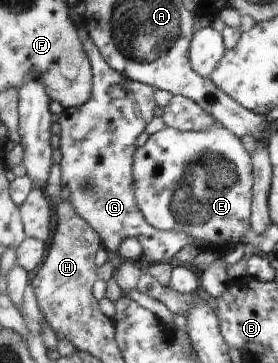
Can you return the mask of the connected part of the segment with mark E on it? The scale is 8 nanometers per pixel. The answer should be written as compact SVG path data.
M221 123L202 131L178 131L166 127L152 134L134 154L132 177L137 206L146 220L159 230L184 232L204 242L205 247L228 247L240 242L239 239L250 230L252 178L255 178L252 166L242 140Z

